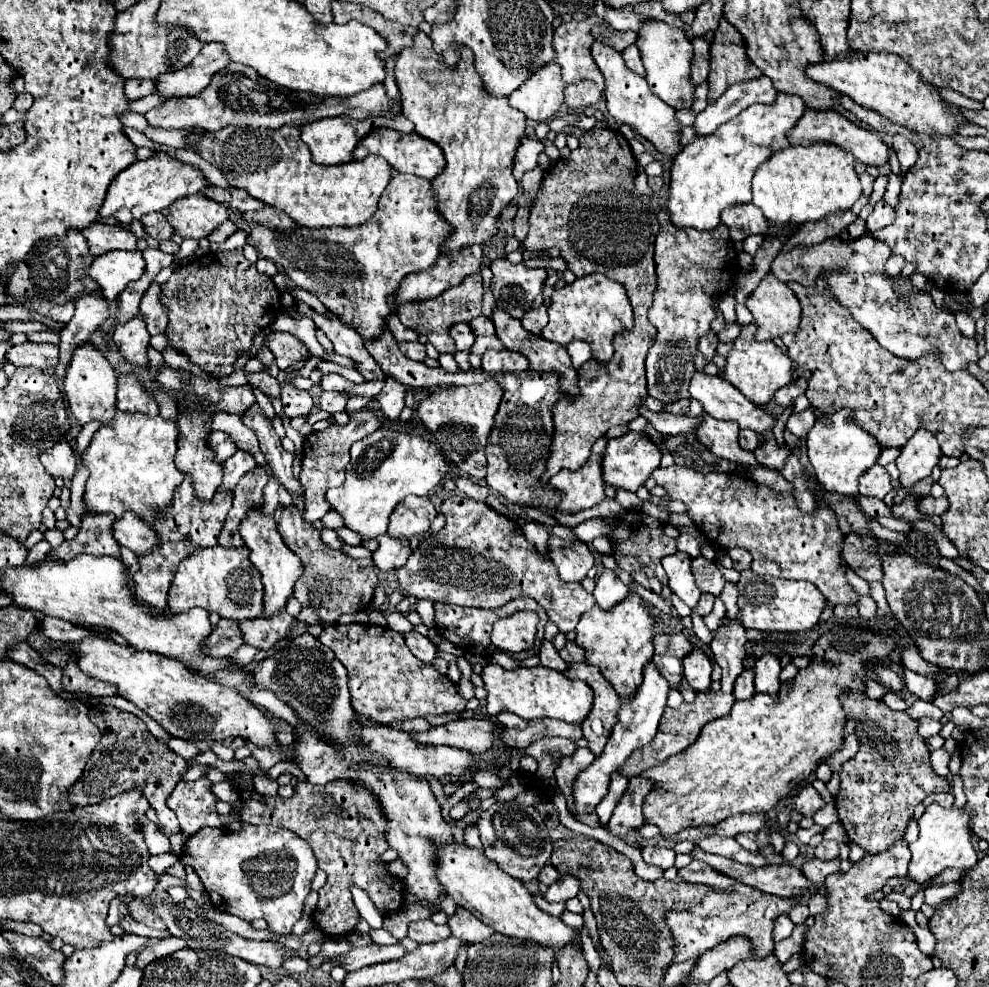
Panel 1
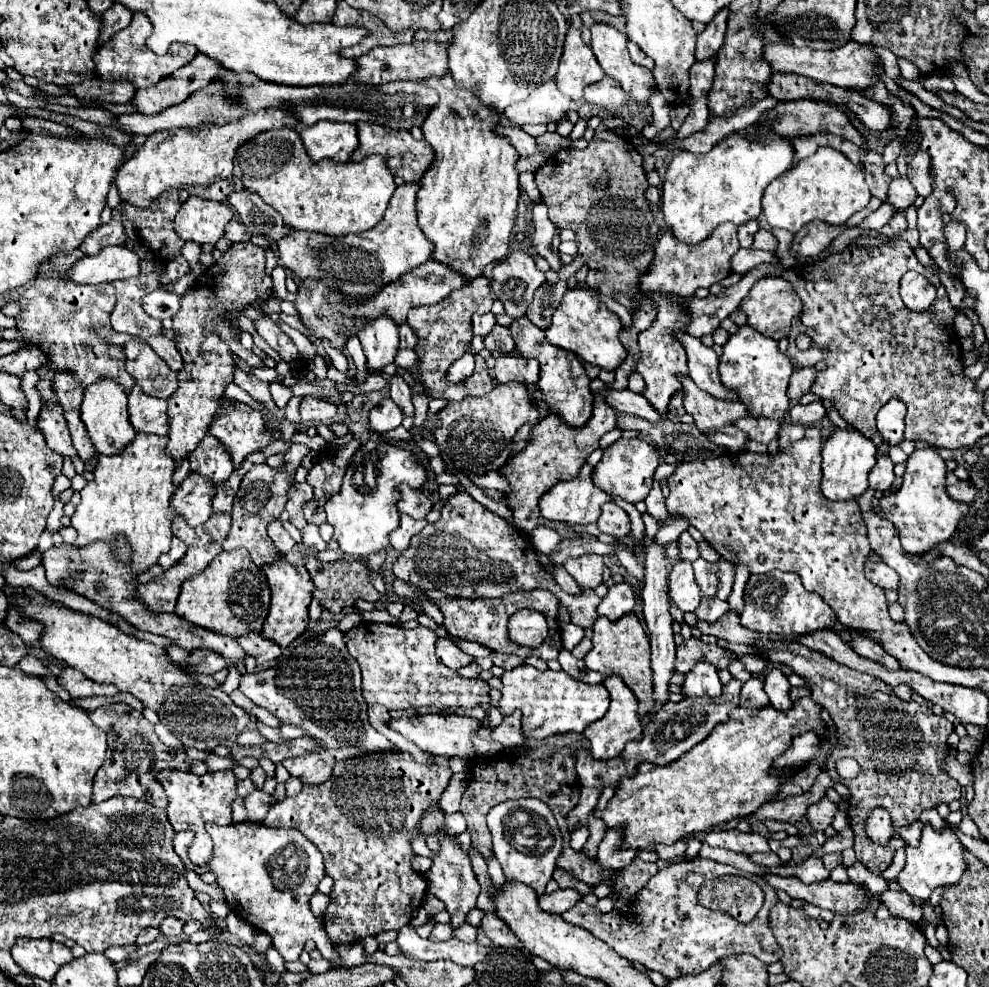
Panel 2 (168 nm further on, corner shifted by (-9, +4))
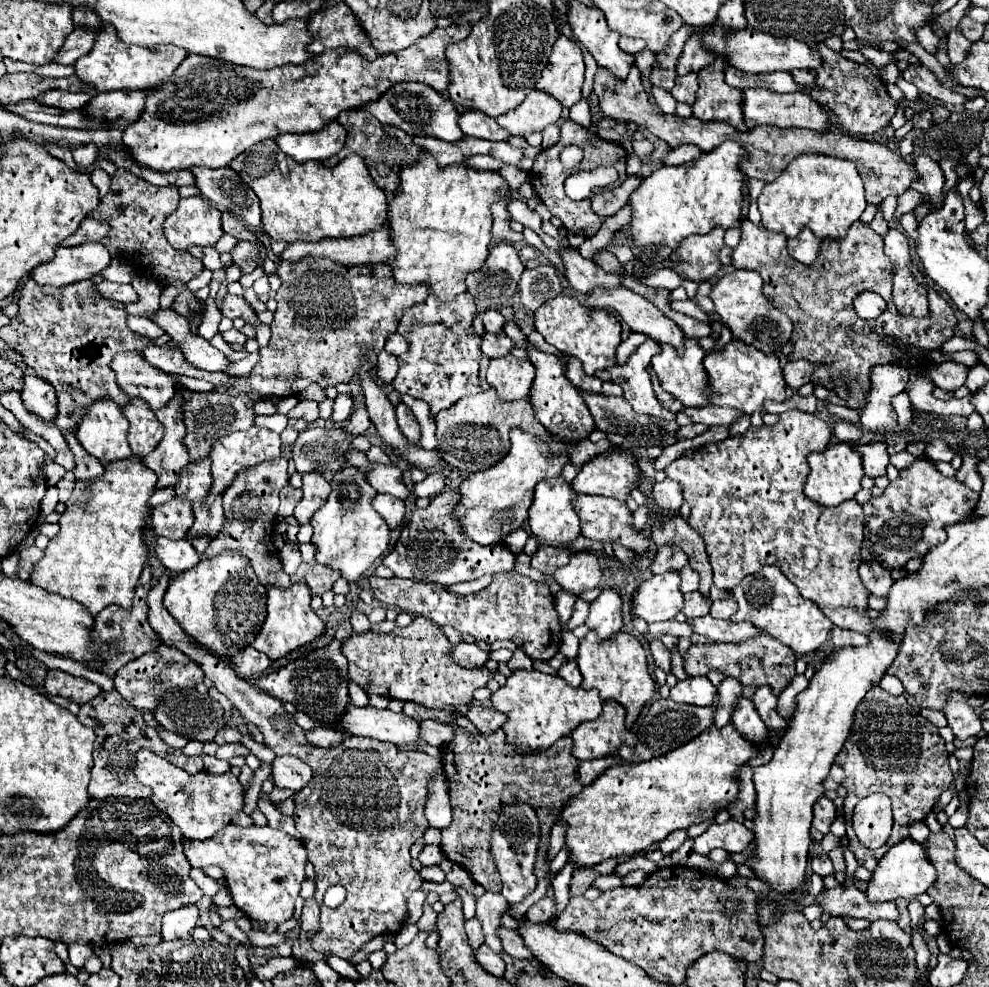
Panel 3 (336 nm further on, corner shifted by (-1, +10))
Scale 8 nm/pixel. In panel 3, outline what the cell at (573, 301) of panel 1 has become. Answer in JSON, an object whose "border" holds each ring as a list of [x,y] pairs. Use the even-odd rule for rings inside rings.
{"border":[[[560,294],[554,300],[540,306],[534,314],[536,330],[544,336],[544,340],[556,346],[560,352],[566,352],[578,358],[584,364],[586,374],[594,374],[596,370],[604,370],[616,364],[616,348],[620,344],[620,322],[610,312],[590,312],[578,298]]]}

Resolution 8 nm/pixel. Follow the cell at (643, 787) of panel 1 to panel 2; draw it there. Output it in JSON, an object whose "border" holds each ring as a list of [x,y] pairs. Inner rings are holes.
{"border":[[[608,830],[604,840],[600,842],[600,848],[598,848],[598,864],[604,868],[604,870],[622,870],[626,868],[634,856],[636,856],[636,850],[622,850],[620,848],[622,844],[622,832],[620,830]]]}

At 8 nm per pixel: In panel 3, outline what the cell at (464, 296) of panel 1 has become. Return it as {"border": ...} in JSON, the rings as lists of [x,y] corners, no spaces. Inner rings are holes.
{"border":[[[462,292],[462,296],[456,296],[446,304],[434,300],[434,296],[428,296],[424,302],[408,308],[398,324],[398,334],[406,338],[410,348],[398,356],[400,370],[392,386],[402,394],[410,394],[430,404],[432,416],[444,408],[450,408],[464,396],[482,392],[478,378],[482,340],[472,332],[474,316],[474,296],[470,296],[470,292]]]}

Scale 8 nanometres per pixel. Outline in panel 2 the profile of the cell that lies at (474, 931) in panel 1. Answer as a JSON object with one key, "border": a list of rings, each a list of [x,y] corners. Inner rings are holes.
{"border":[[[486,914],[482,918],[480,928],[500,948],[516,948],[516,950],[522,950],[524,948],[522,942],[516,938],[516,934],[496,914]]]}

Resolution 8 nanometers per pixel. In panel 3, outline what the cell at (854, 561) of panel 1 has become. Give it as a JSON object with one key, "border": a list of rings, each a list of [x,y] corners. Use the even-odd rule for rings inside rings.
{"border":[[[862,562],[860,578],[862,578],[866,590],[876,596],[888,596],[890,588],[894,584],[894,578],[890,576],[890,572],[886,568],[882,568],[882,564],[878,564],[878,562]]]}

